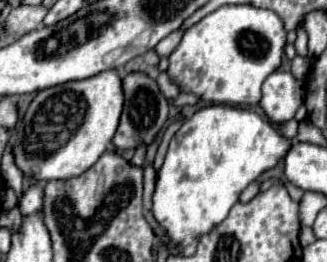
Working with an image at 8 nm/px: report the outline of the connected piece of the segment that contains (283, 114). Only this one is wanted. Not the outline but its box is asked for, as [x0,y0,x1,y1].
[261,71,305,125]

